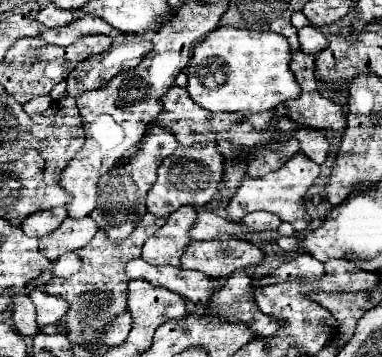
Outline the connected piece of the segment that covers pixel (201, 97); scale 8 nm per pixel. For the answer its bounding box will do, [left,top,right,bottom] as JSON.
[188,26,300,112]

